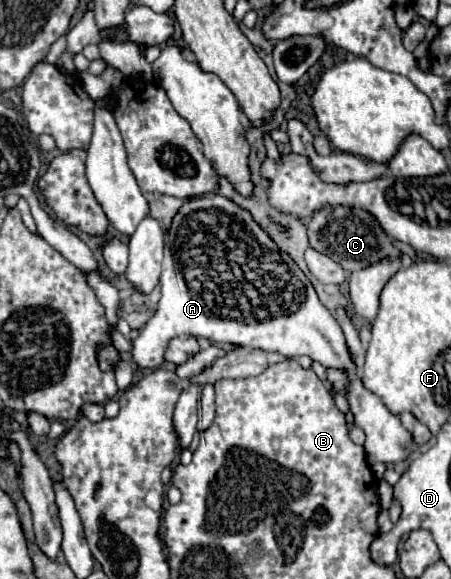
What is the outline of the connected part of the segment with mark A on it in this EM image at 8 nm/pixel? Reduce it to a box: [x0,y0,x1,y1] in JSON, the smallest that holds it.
[132,196,412,464]

